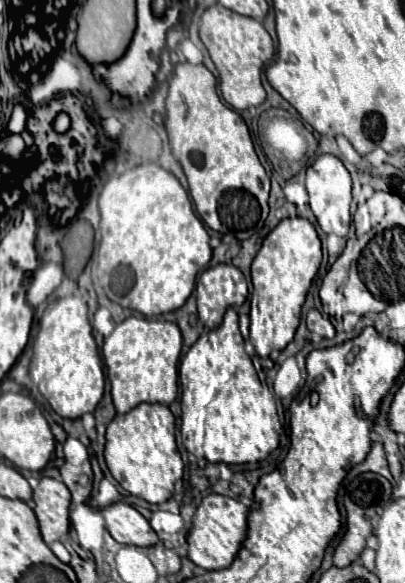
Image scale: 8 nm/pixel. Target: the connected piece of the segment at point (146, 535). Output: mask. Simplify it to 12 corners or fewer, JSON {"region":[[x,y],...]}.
{"region":[[128,503],[102,511],[106,529],[124,545],[158,543],[150,523]]}

